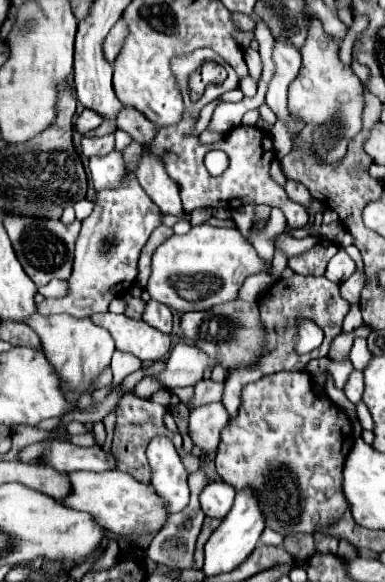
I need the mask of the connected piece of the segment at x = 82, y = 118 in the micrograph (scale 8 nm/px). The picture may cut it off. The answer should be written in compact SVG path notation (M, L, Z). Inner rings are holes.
M84 109L84 111L78 115L78 119L76 119L76 123L74 123L74 129L84 135L84 133L96 129L100 123L102 123L102 117L100 117L100 115Z

